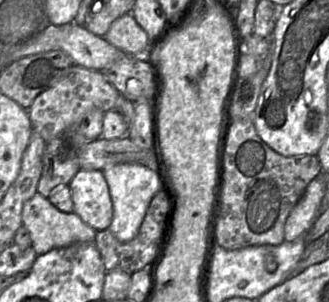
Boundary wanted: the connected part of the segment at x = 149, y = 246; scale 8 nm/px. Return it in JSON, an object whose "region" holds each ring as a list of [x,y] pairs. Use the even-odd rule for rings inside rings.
{"region":[[[160,190],[152,198],[137,236],[129,242],[122,243],[108,230],[97,231],[96,246],[101,254],[106,271],[121,270],[133,274],[141,269],[147,269],[149,263],[159,253],[165,234],[169,227],[171,216],[171,197],[165,190]]]}

